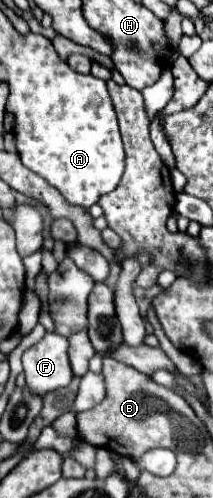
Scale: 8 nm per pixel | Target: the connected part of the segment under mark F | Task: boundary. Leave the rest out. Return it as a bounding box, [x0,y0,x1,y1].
[23,333,73,395]

